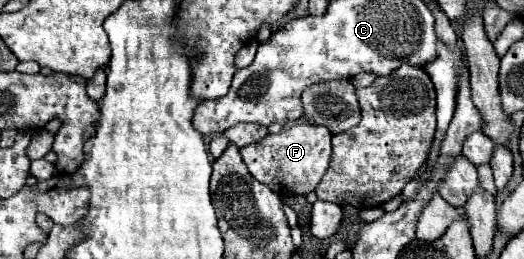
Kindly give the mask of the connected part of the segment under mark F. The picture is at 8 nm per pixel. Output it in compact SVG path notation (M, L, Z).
M295 122L295 126L289 130L281 130L279 134L269 134L261 142L241 148L241 156L251 176L267 184L275 194L305 196L317 188L323 174L327 172L331 158L331 132L325 126Z

